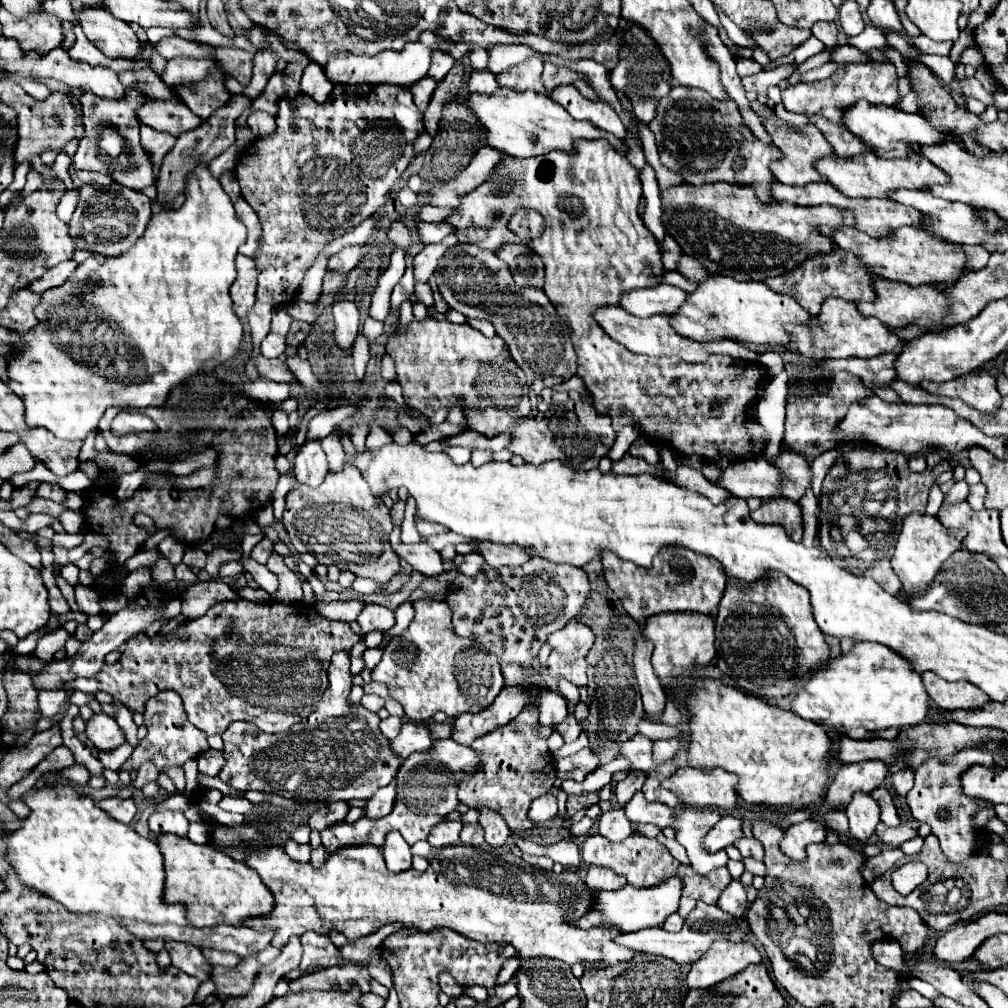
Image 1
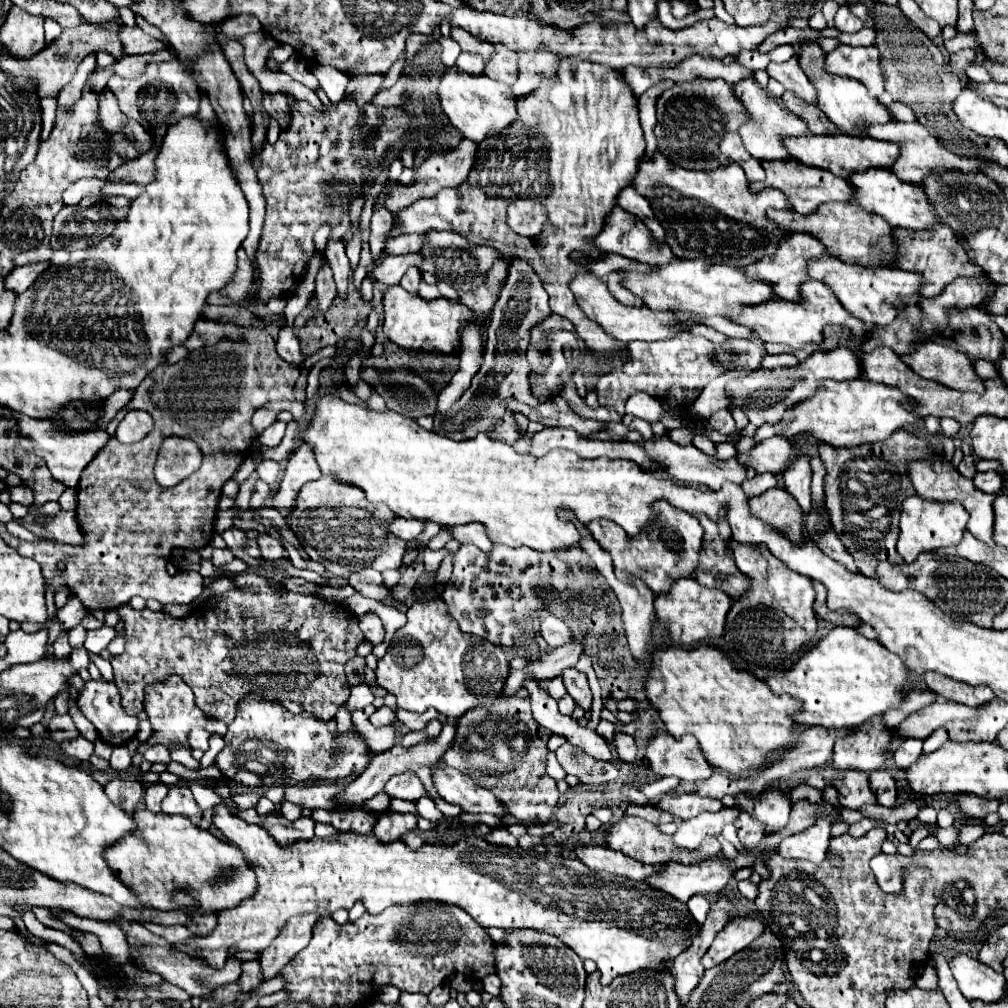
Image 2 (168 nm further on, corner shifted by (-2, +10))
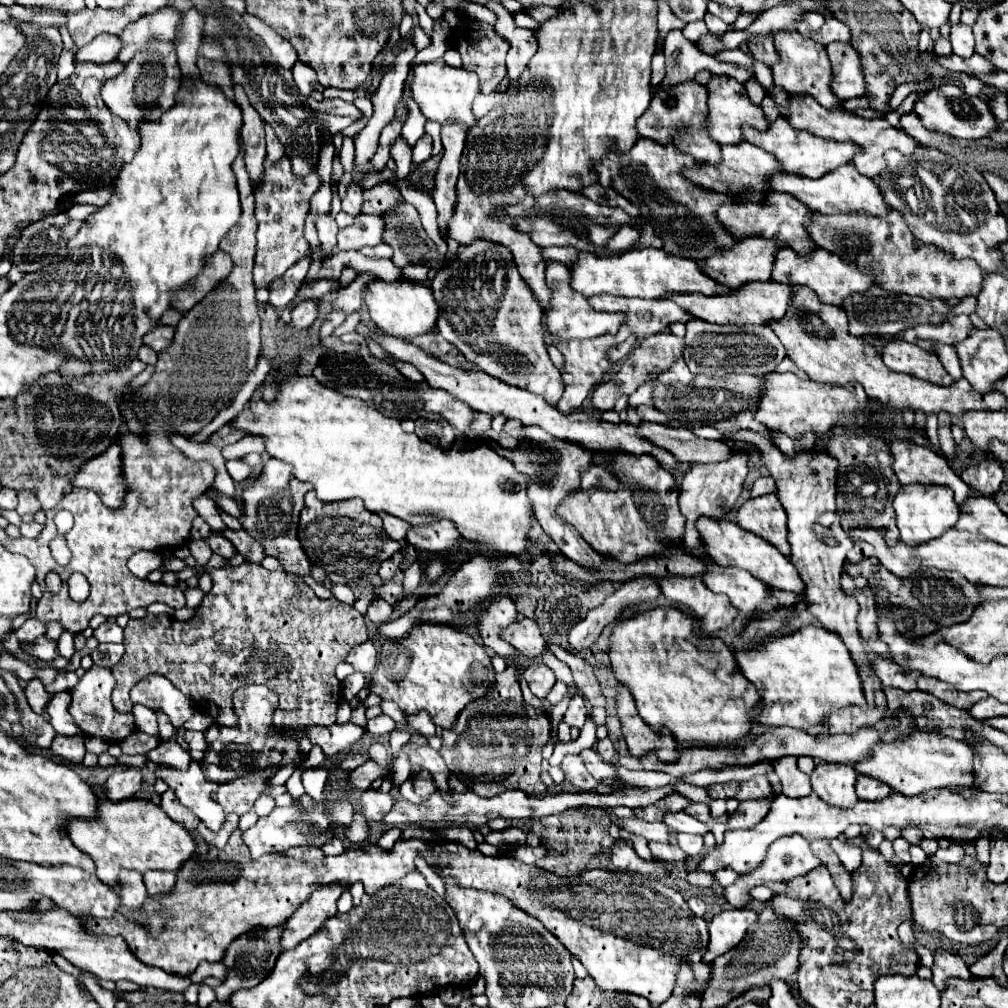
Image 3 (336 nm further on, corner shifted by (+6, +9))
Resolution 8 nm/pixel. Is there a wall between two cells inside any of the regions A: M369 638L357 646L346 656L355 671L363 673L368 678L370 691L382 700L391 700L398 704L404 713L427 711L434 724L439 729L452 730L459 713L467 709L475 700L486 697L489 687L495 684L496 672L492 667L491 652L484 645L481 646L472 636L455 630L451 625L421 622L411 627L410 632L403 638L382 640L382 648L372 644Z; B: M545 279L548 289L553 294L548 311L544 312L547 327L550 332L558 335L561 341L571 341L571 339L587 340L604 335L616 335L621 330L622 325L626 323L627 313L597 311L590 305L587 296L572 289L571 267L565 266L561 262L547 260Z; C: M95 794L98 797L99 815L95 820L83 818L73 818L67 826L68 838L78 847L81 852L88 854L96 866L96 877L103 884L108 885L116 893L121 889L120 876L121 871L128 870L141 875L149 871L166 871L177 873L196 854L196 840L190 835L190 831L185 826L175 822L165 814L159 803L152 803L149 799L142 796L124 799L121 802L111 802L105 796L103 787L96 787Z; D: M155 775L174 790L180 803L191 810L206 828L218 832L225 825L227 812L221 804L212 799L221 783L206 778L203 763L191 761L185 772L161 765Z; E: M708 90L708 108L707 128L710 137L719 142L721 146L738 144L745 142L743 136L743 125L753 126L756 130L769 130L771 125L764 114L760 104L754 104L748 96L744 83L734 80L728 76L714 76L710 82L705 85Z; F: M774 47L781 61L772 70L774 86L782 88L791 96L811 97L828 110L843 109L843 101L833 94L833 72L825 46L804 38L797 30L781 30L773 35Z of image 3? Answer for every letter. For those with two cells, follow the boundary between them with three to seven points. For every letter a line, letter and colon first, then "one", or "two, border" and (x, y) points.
A: two, border (378, 648), (378, 660), (369, 676)
B: one
C: one
D: one
E: one
F: one

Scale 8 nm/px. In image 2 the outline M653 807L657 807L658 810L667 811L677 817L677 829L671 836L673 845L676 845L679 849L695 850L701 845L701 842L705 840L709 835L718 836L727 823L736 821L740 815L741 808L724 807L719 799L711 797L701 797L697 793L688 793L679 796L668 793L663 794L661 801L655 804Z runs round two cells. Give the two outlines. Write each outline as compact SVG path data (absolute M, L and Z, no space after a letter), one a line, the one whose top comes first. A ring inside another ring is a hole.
M668 793L663 794L661 801L655 804L658 810L672 813L677 820L685 821L691 817L697 817L705 812L718 812L724 808L719 799L711 797L701 797L697 793L688 793L679 796Z
M724 807L718 812L705 812L685 821L677 821L676 832L671 836L679 849L695 850L709 835L718 836L727 823L736 821L741 808Z

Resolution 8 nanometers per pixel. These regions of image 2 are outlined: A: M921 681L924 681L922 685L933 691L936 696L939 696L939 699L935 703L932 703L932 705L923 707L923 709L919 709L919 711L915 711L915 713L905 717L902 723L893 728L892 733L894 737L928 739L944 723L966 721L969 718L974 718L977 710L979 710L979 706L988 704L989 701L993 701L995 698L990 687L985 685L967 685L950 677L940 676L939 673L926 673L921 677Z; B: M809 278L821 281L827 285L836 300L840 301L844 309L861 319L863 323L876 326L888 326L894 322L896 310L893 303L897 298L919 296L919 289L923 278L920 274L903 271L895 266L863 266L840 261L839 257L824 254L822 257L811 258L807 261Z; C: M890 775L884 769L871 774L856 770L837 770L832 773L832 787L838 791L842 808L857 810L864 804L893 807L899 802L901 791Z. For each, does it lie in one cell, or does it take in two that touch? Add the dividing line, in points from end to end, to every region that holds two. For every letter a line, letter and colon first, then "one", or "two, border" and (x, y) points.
A: two, border (939, 698), (942, 697), (947, 700), (954, 700), (957, 703), (978, 707)
B: one
C: two, border (869, 774), (869, 788), (877, 803)

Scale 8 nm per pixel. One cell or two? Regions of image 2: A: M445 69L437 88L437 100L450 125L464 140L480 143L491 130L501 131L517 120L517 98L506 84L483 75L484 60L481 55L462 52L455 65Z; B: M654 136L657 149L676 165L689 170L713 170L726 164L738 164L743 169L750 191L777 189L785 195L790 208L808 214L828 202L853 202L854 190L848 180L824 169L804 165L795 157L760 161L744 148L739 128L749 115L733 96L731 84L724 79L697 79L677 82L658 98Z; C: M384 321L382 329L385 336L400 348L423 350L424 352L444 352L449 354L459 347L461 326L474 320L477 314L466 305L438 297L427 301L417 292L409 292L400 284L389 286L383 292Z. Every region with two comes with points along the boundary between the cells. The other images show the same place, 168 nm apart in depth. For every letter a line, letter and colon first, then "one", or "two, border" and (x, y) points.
A: two, border (455, 66), (465, 72), (482, 74)
B: two, border (761, 162), (764, 178), (761, 181), (749, 182)
C: one

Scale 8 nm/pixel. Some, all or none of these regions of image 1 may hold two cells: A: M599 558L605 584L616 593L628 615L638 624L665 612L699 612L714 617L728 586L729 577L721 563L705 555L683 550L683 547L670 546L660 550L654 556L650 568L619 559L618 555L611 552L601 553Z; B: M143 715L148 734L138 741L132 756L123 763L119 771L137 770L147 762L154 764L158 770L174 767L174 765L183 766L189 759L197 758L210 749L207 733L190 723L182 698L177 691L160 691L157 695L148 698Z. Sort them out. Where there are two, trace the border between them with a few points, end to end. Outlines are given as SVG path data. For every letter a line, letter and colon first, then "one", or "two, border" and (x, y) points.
A: one
B: one

